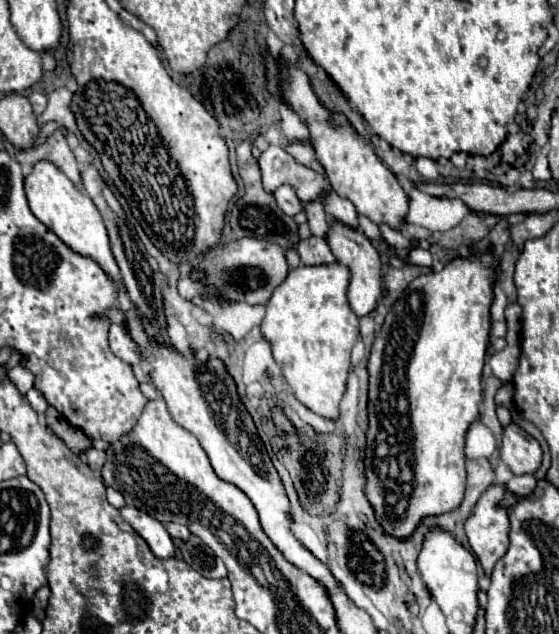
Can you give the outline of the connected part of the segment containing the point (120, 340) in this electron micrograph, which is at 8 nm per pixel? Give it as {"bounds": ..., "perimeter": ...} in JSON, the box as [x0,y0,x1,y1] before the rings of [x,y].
{"bounds":[108,325,140,365],"perimeter":[[[110,325],[108,331],[108,342],[110,350],[129,365],[140,363],[140,353],[136,343],[130,339],[124,325]]]}

